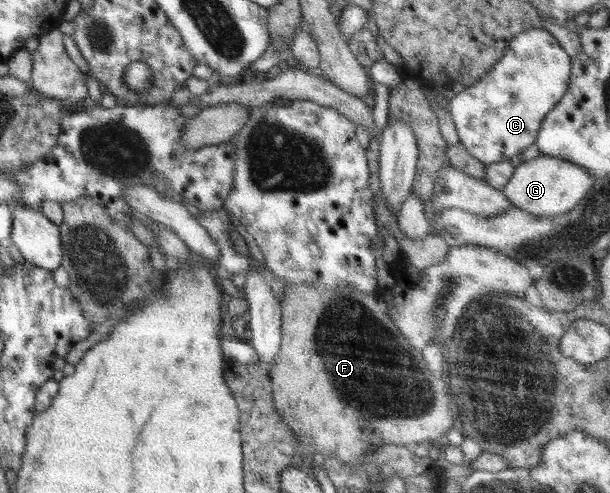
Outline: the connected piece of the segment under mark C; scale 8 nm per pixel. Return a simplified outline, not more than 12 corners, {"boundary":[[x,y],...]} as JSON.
{"boundary":[[546,29],[449,101],[483,164],[535,143],[572,58]]}

